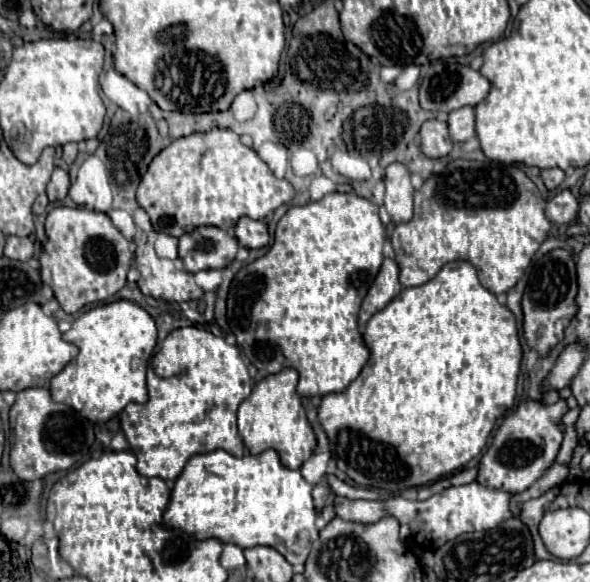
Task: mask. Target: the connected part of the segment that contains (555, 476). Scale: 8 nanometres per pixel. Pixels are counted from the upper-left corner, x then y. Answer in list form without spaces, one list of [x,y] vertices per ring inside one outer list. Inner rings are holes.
[[[555,461],[541,479],[537,479],[527,491],[523,491],[523,493],[519,493],[519,495],[513,497],[511,509],[517,511],[517,505],[519,505],[521,501],[539,497],[539,495],[543,495],[543,491],[551,489],[555,483],[563,483],[563,479],[567,479],[567,475],[569,475],[569,469],[571,469],[571,465],[563,465],[563,463],[557,463],[557,461]]]

